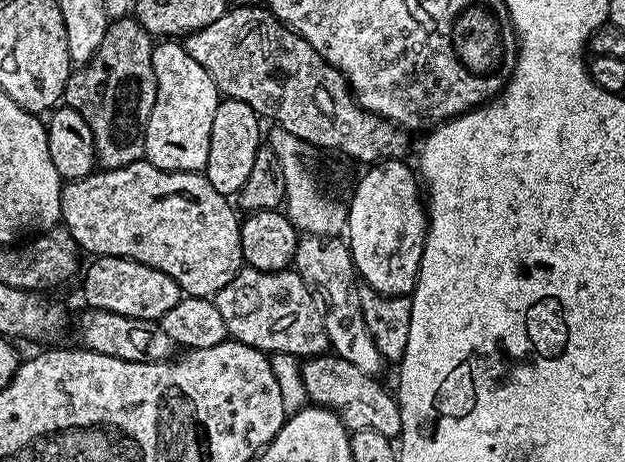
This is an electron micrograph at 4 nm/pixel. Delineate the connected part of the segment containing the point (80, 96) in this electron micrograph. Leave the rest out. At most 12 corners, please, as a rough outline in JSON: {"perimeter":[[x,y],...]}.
{"perimeter":[[113,19],[63,103],[101,169],[145,159],[153,37]]}

